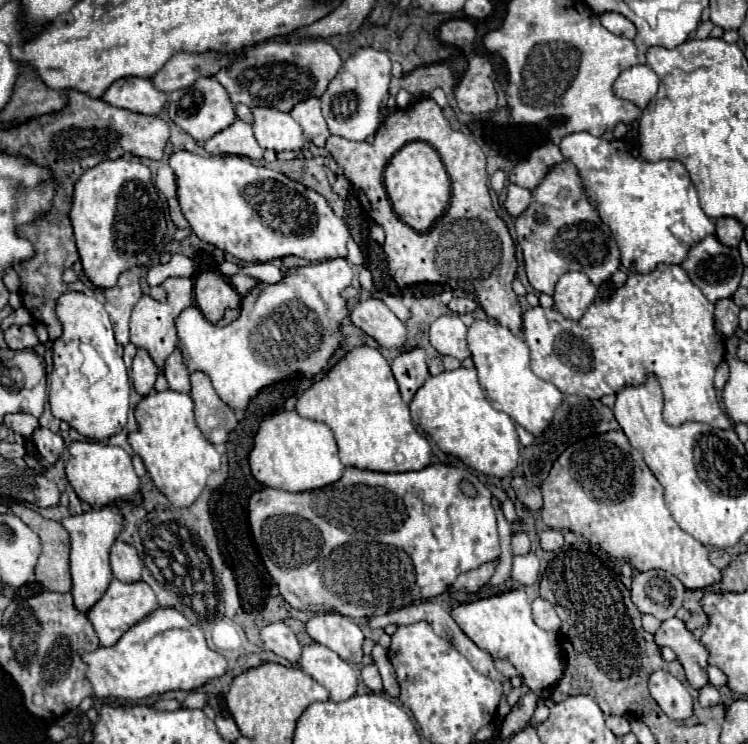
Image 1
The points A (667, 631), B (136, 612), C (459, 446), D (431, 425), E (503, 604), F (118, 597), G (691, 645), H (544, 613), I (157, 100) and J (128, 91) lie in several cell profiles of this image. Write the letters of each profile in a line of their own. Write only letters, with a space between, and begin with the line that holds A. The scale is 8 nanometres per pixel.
A G
B F
C D
E
H
I J

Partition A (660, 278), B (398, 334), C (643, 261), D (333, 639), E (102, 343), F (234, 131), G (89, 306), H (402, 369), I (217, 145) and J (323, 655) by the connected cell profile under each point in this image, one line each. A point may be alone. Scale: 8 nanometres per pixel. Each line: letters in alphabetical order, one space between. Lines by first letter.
A
B
C
D
E G
F I
H
J

